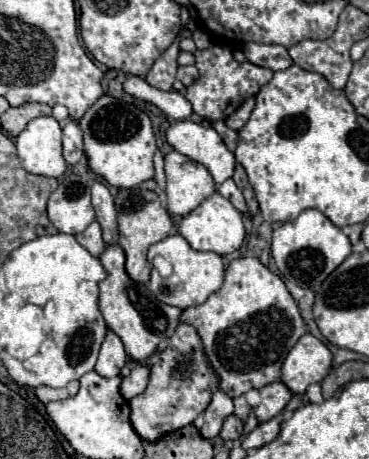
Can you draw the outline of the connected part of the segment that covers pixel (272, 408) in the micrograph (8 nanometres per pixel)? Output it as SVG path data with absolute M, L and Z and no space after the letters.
M276 380L276 382L264 386L260 390L260 396L262 396L262 402L260 402L260 406L254 412L256 412L260 422L268 422L270 418L278 416L284 410L284 406L292 398L292 392L288 390L288 386L284 382Z

